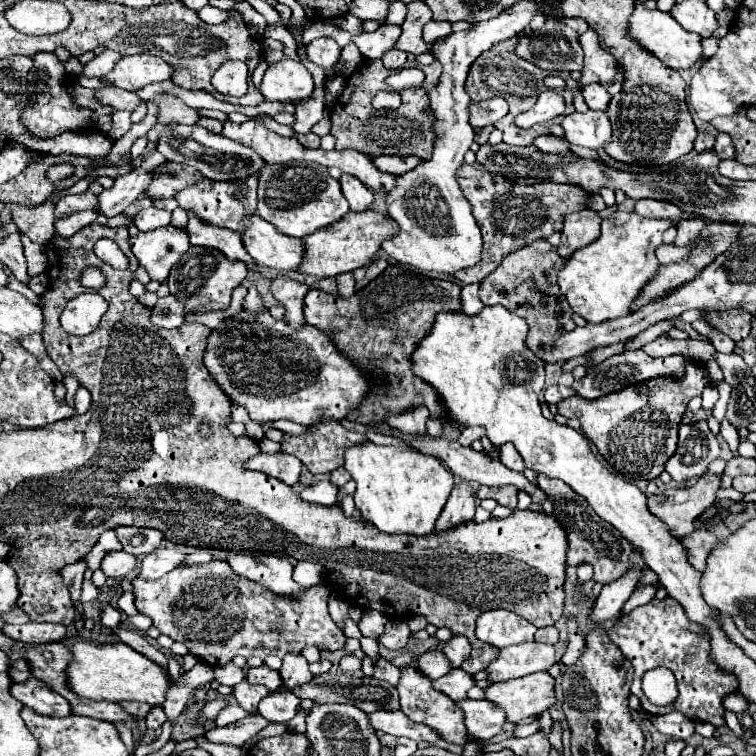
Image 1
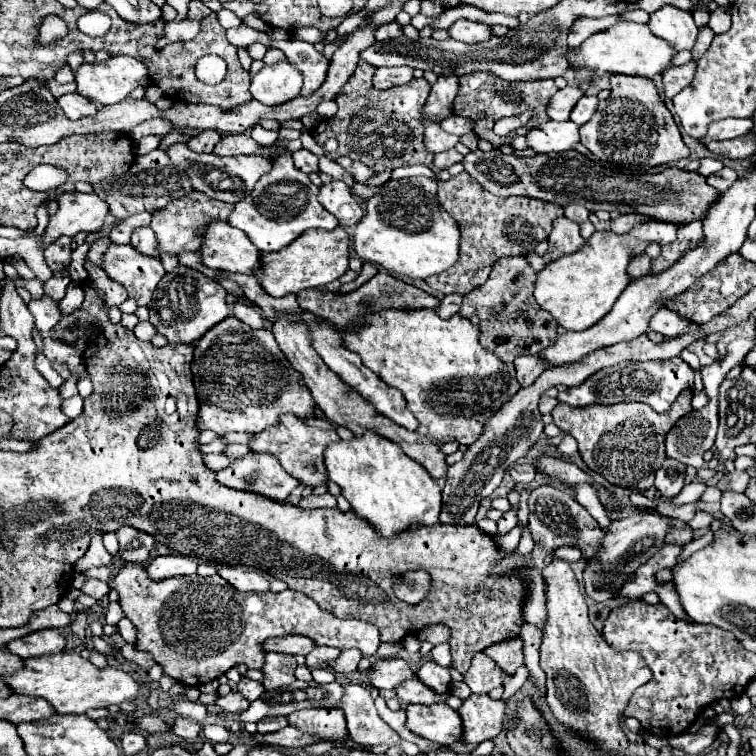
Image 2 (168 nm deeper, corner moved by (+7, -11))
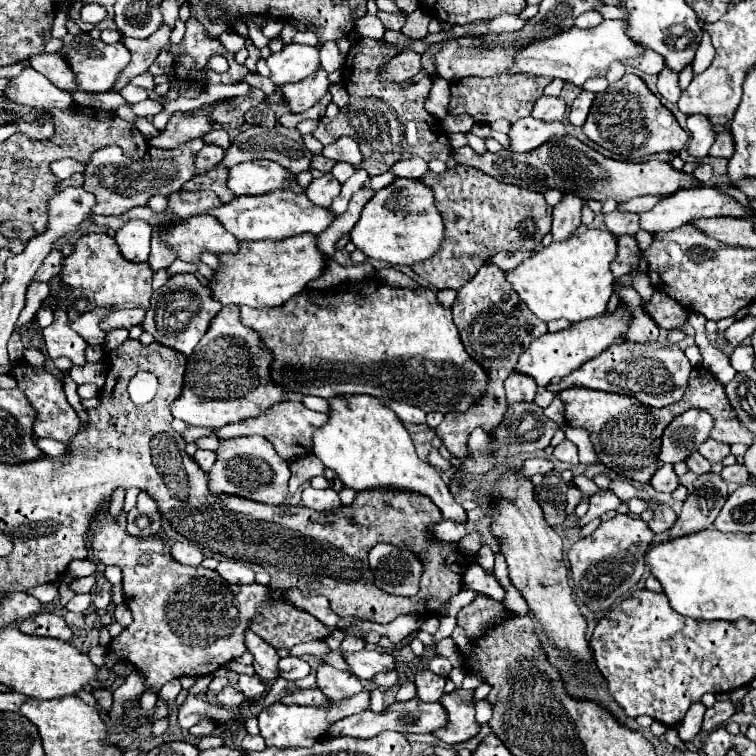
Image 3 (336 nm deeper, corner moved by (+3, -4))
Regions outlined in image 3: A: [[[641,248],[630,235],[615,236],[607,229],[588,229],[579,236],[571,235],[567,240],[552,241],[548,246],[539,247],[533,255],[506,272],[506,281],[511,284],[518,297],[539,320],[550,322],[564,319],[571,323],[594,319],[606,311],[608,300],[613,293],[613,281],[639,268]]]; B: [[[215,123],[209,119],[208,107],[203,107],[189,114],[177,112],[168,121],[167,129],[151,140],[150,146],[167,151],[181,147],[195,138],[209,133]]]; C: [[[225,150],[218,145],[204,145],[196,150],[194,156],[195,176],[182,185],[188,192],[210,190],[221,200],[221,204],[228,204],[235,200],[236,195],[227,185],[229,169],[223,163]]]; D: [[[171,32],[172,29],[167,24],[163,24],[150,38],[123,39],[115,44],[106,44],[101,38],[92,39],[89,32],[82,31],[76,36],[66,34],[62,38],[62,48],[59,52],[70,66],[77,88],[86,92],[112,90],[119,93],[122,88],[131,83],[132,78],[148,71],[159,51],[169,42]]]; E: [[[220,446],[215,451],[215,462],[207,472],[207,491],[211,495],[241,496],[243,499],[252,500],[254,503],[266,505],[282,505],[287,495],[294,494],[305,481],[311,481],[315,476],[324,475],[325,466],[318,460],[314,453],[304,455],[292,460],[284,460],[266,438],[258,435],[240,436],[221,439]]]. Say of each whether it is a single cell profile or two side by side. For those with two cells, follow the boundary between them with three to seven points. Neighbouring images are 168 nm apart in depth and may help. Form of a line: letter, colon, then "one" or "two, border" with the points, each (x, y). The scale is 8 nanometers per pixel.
A: two, border (617, 237), (615, 239), (616, 255), (609, 264), (609, 269), (614, 278)
B: one
C: two, border (222, 161), (211, 170), (195, 175)
D: two, border (121, 41), (127, 48), (130, 59), (116, 78), (112, 89)
E: two, border (287, 460), (290, 473), (288, 480), (289, 493)

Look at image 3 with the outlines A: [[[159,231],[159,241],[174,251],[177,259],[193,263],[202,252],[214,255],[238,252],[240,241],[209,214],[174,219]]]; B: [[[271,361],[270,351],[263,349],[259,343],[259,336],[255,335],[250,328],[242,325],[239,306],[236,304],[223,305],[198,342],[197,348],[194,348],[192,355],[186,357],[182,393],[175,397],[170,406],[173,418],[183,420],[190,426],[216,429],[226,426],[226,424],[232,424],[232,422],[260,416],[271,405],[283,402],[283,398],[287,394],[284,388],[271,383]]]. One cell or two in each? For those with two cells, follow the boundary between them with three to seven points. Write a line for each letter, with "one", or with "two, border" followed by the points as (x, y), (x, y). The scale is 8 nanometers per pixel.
A: one
B: one

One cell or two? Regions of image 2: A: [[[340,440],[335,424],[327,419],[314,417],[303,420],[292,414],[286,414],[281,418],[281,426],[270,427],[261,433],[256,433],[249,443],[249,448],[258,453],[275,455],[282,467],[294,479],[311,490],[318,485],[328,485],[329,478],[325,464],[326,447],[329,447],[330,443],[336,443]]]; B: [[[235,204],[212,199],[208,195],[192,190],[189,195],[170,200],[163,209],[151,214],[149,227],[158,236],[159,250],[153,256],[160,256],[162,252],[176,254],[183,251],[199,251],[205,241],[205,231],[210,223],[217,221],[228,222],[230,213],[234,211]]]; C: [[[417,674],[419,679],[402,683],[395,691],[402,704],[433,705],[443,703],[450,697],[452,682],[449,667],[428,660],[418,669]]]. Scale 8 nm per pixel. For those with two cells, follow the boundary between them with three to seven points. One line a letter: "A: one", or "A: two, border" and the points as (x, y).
A: one
B: one
C: two, border (419, 680), (438, 692), (448, 690)

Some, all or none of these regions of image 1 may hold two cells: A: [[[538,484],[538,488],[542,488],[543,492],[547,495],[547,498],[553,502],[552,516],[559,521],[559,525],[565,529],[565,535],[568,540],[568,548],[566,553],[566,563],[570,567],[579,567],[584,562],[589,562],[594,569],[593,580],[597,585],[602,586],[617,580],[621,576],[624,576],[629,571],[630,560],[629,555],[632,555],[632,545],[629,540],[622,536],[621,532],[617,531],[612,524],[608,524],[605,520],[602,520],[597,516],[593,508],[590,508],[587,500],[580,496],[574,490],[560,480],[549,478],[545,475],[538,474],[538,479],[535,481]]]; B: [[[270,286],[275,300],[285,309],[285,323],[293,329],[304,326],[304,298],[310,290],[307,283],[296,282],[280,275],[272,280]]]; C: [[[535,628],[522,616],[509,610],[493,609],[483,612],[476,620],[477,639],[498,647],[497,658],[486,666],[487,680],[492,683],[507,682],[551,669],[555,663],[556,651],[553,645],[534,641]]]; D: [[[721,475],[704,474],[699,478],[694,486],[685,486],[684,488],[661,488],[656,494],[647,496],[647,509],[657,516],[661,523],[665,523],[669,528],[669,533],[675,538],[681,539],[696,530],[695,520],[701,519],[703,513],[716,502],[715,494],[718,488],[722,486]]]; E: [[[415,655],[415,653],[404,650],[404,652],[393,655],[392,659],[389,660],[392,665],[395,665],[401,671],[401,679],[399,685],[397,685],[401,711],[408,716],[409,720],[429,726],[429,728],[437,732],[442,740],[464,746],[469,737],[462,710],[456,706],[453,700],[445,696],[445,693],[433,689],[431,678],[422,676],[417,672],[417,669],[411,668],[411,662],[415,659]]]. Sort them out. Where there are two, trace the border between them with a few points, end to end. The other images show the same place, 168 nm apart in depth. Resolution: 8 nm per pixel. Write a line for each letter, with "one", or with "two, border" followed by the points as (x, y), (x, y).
A: one
B: one
C: two, border (533, 641), (524, 641), (498, 647)
D: one
E: one

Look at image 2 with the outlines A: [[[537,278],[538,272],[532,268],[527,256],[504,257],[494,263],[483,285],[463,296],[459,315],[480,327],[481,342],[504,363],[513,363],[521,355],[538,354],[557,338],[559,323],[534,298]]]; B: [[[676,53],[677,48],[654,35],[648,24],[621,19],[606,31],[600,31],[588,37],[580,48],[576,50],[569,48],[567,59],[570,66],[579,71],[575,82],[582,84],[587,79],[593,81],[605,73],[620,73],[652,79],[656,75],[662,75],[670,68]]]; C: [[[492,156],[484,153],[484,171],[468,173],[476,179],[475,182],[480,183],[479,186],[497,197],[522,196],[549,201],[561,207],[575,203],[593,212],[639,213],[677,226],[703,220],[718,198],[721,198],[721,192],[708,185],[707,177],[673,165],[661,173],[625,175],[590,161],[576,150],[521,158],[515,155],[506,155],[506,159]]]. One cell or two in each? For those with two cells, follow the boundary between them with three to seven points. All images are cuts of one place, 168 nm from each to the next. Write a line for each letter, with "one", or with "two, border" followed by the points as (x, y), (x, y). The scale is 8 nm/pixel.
A: one
B: one
C: one

